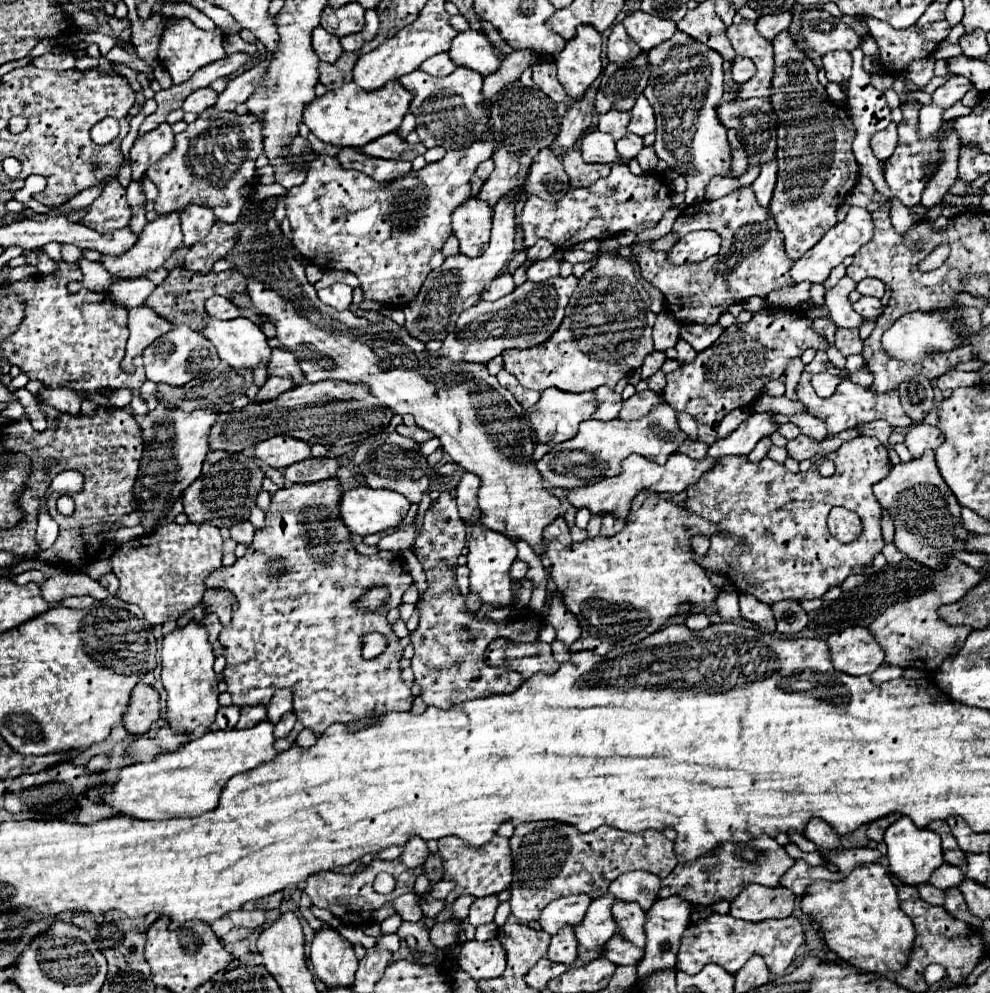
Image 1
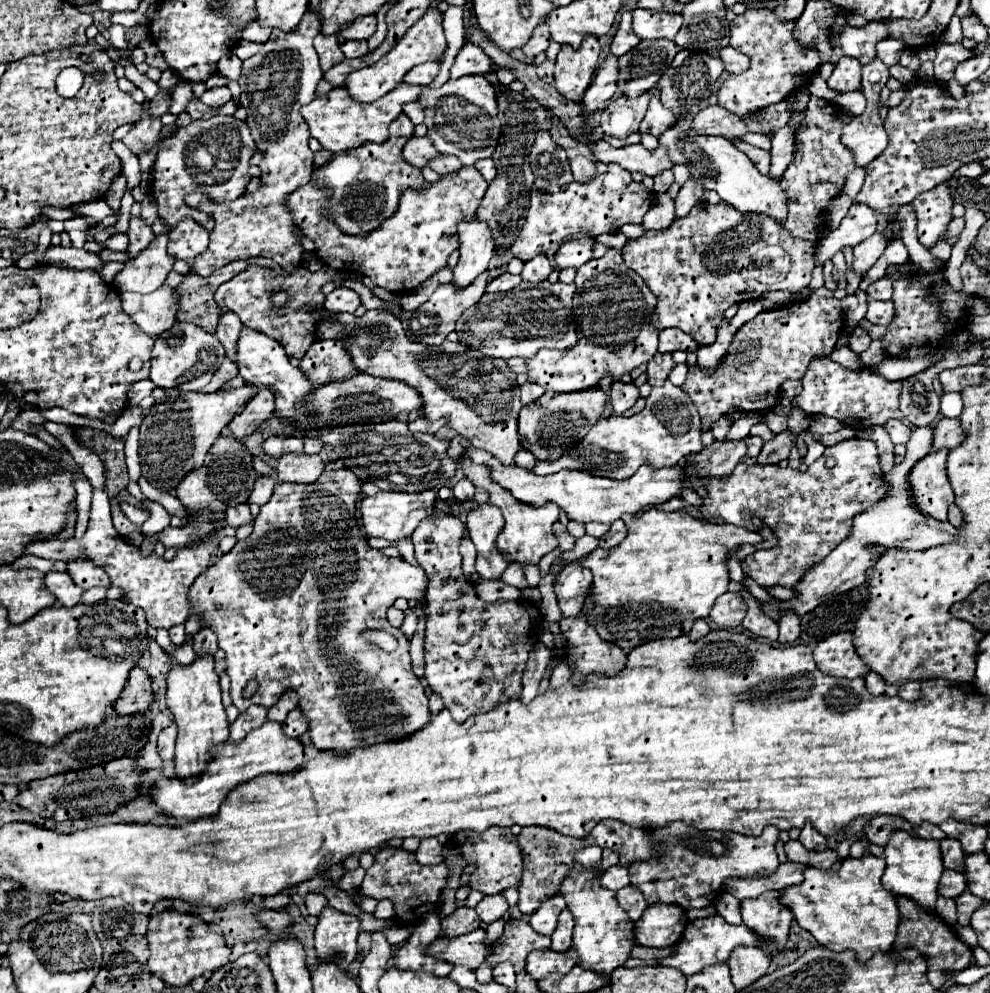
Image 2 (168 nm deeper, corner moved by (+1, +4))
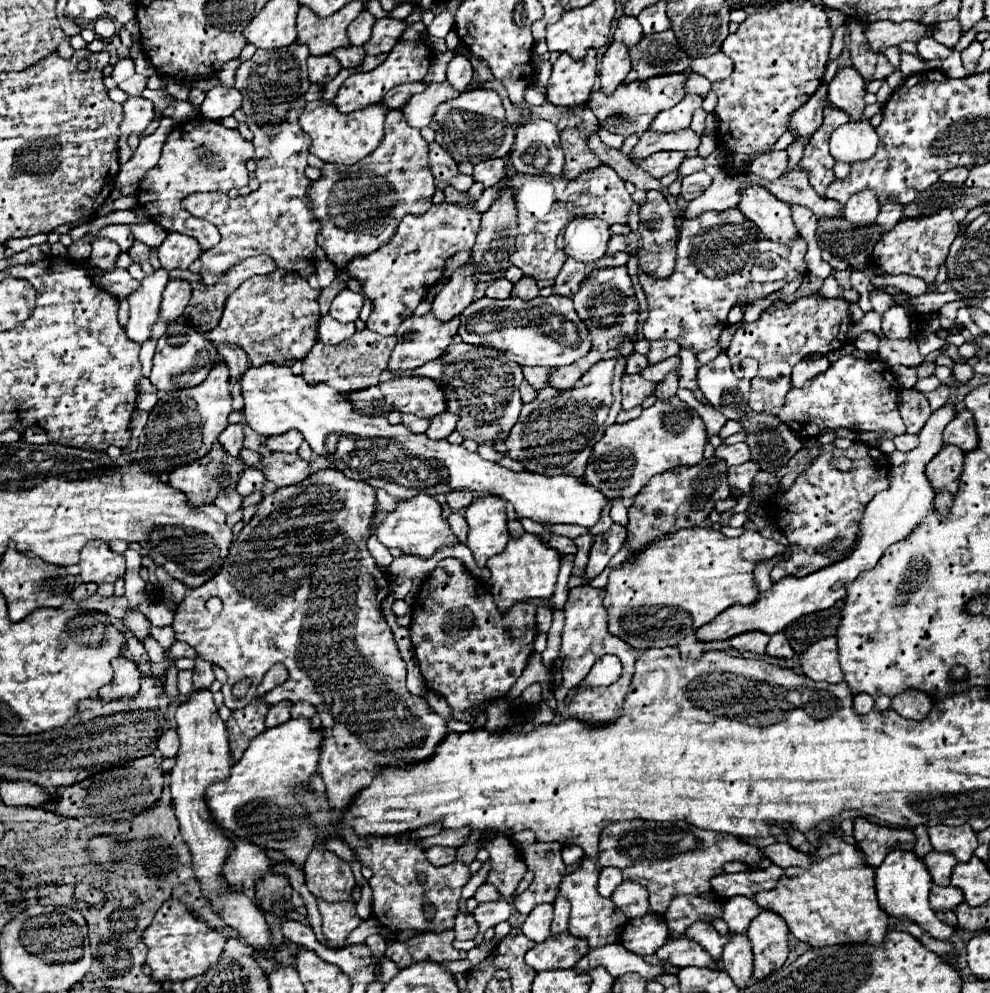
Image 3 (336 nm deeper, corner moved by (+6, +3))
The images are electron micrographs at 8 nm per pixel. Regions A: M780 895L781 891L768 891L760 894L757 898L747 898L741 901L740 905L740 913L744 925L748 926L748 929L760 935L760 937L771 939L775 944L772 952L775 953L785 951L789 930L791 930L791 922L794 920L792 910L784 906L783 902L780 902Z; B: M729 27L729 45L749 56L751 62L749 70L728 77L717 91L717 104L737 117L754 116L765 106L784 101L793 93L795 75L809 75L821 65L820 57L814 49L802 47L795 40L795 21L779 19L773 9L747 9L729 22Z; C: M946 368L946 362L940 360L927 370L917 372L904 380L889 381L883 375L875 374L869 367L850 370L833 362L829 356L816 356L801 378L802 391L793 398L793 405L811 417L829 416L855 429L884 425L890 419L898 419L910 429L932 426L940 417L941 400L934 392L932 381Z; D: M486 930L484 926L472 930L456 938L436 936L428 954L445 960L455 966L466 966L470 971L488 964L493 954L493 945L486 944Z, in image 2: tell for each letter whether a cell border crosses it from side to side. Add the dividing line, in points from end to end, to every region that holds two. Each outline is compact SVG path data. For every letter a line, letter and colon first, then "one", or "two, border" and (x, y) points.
A: one
B: one
C: two, border (901, 381), (898, 407), (913, 426)
D: one

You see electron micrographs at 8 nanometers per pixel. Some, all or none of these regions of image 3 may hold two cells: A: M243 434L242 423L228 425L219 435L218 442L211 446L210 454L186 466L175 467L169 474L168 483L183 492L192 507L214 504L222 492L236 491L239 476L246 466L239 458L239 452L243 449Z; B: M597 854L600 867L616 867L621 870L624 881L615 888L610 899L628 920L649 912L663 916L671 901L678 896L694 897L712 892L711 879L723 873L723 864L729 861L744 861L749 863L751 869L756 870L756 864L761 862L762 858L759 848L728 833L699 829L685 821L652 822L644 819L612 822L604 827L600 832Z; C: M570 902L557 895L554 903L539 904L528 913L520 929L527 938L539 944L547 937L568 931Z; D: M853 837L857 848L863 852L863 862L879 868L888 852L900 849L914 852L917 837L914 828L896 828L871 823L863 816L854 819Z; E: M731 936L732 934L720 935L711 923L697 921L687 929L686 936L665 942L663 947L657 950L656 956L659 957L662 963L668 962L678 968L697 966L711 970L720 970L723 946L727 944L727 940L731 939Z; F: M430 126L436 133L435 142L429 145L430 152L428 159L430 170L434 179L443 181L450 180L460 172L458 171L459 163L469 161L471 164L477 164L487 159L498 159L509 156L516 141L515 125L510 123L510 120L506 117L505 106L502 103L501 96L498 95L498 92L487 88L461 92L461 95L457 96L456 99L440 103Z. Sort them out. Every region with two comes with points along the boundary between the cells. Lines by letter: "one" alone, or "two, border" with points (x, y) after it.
A: two, border (218, 441), (218, 444), (226, 452), (233, 456), (238, 456)
B: two, border (624, 880), (635, 880), (647, 890), (650, 911)
C: two, border (553, 904), (552, 918), (549, 925), (549, 930), (552, 934)
D: one
E: two, border (686, 936), (693, 938), (719, 962)
F: two, border (435, 142), (447, 153), (457, 164)

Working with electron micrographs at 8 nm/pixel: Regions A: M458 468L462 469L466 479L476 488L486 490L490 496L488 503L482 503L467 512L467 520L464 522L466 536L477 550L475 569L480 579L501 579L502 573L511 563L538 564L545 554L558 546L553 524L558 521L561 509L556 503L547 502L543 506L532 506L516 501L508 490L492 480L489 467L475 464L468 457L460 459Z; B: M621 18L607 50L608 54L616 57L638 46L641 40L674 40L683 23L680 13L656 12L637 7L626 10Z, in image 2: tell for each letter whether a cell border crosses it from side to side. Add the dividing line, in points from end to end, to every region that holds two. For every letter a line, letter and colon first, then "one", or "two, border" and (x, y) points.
A: two, border (488, 503), (495, 505), (503, 518), (503, 525), (495, 540), (496, 548), (511, 562)
B: two, border (631, 11), (631, 28), (641, 39)

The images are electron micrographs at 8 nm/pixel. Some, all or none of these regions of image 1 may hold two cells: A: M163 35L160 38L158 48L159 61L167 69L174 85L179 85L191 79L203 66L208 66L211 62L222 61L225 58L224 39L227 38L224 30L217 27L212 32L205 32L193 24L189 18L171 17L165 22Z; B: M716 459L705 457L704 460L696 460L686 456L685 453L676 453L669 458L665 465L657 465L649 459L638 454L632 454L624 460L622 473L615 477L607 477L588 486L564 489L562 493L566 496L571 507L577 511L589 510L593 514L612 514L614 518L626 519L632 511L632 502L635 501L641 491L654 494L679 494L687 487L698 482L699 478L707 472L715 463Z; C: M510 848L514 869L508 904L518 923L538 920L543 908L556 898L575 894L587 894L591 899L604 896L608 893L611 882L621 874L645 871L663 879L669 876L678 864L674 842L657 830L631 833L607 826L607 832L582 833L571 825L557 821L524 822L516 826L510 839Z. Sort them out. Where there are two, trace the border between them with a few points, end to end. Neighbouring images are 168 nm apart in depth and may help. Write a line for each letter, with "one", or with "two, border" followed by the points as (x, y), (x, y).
A: one
B: one
C: one

